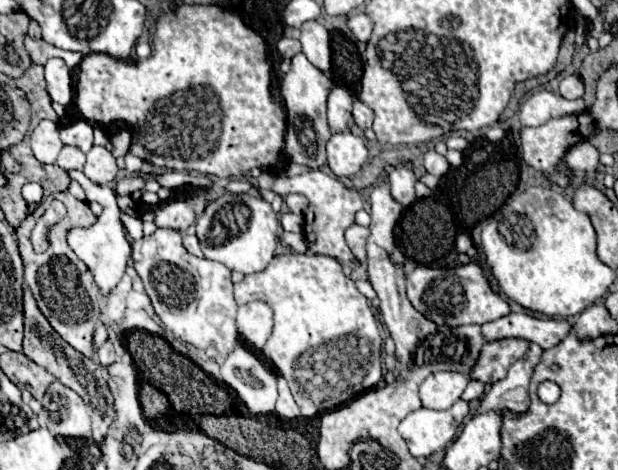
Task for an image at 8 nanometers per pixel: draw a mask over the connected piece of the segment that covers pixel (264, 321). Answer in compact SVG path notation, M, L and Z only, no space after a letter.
M248 302L238 308L238 332L258 350L264 348L266 340L272 334L274 314L266 302Z

